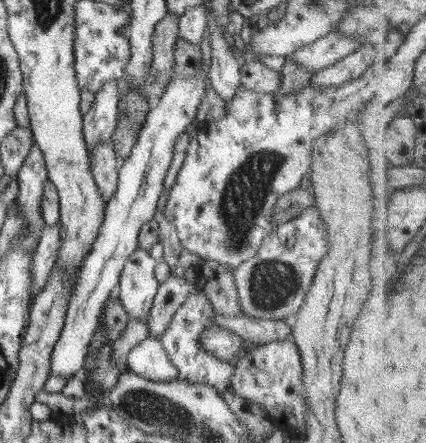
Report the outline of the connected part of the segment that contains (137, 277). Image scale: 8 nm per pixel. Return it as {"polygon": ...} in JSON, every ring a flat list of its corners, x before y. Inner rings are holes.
{"polygon":[[144,250,135,251,124,265,117,292,129,318,146,321,159,288,154,269,157,261]]}

